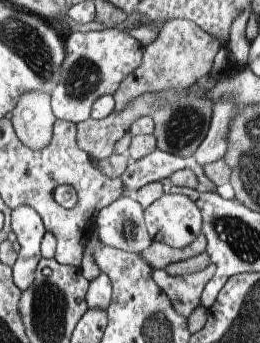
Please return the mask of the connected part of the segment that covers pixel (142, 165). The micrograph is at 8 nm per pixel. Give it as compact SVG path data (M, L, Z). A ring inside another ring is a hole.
M157 148L147 157L129 164L125 173L120 175L125 185L124 195L121 196L130 196L148 183L160 182L161 179L170 177L176 171L185 168L185 165L187 163L184 157L165 153Z

